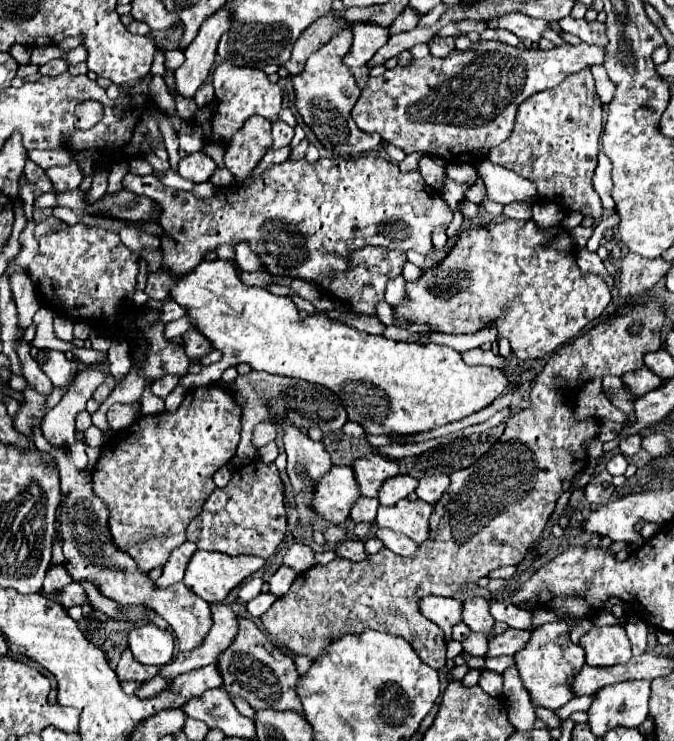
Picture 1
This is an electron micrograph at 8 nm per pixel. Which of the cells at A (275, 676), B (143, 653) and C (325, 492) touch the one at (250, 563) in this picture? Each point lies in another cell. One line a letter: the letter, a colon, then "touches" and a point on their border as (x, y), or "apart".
A: apart
B: apart
C: apart

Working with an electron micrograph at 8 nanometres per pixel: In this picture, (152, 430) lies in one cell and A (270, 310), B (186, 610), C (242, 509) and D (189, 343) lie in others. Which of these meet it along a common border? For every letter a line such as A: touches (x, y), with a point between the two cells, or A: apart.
A: touches (204, 384)
B: touches (109, 527)
C: touches (199, 512)
D: apart

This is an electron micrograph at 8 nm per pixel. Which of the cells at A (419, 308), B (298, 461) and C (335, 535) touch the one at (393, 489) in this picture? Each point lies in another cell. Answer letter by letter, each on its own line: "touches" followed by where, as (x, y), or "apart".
A: apart
B: apart
C: apart

